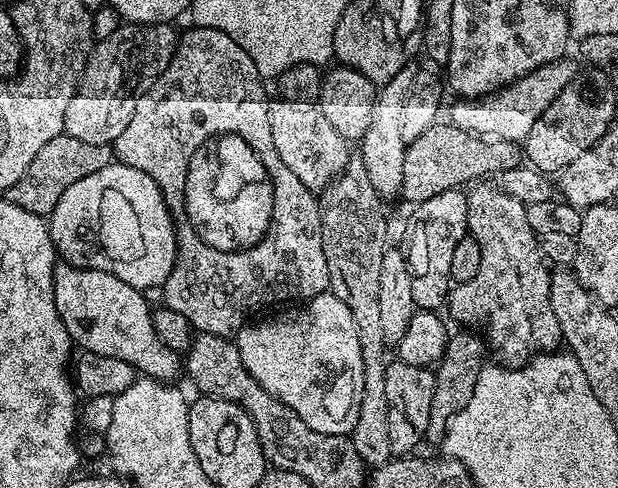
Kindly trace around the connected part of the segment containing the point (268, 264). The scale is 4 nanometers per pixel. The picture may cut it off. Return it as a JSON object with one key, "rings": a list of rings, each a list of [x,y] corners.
{"rings":[[[188,26],[185,32],[179,33],[176,49],[166,66],[155,80],[141,91],[138,106],[134,106],[134,118],[130,118],[126,130],[118,134],[114,145],[114,156],[119,163],[134,166],[134,170],[142,170],[158,186],[162,198],[166,202],[168,212],[172,215],[172,225],[176,228],[176,264],[170,270],[166,282],[162,285],[163,303],[170,310],[178,310],[182,318],[192,323],[197,333],[209,332],[215,336],[235,337],[236,333],[249,323],[251,312],[272,304],[275,300],[292,300],[288,302],[307,302],[314,296],[321,296],[329,291],[330,270],[326,266],[326,250],[322,250],[322,218],[320,217],[320,201],[280,158],[278,150],[274,150],[274,134],[270,130],[270,113],[268,105],[270,96],[264,93],[265,81],[260,71],[254,66],[250,54],[230,38],[230,34],[222,34],[222,30],[213,28],[197,28]]]}

